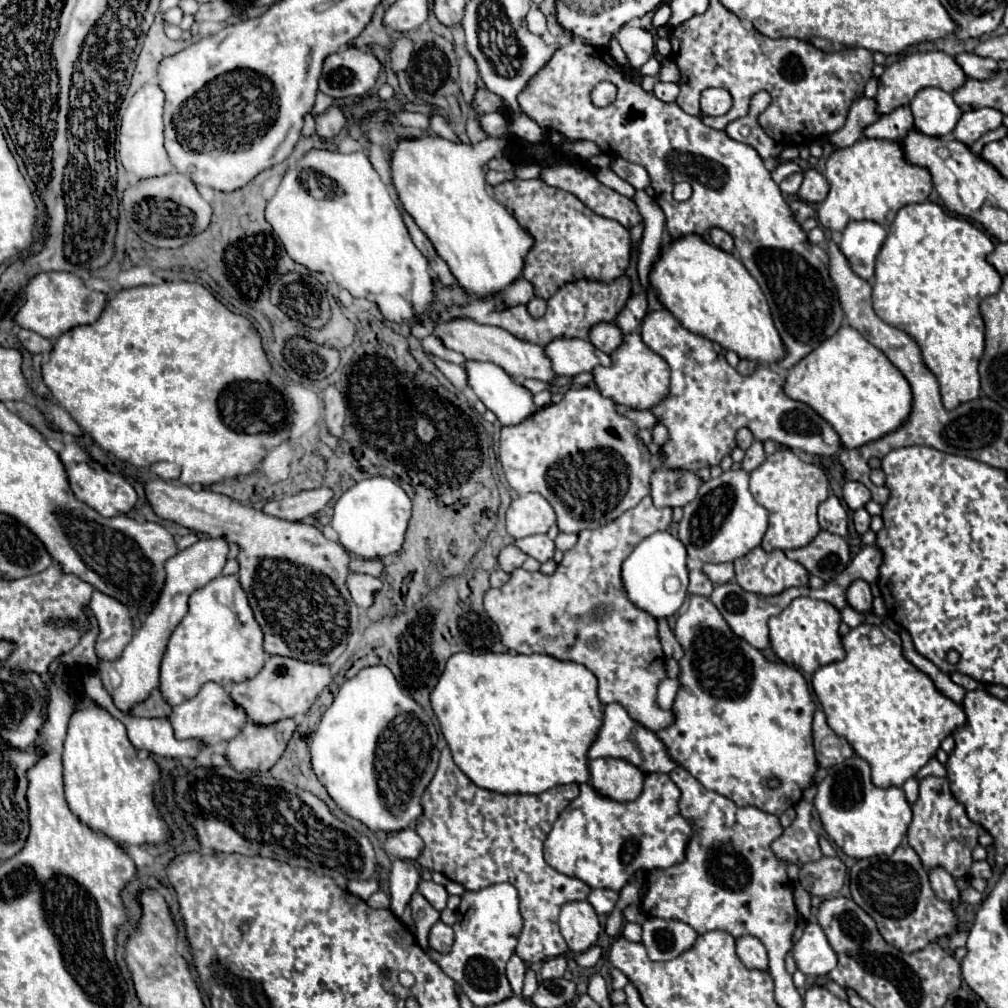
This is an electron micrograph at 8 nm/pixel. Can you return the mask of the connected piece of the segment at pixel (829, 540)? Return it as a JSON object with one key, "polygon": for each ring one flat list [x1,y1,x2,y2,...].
{"polygon":[[820,531,806,547,786,551,786,557,802,563,810,575,832,581,832,577,838,577,848,567,850,549,840,535]]}

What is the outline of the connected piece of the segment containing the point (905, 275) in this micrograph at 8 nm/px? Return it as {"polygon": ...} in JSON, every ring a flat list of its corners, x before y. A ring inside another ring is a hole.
{"polygon":[[914,203,898,211,876,259,874,311,918,341,924,363,938,379,946,409,980,397,978,363,984,353,984,321,978,305,1002,285,1002,277,986,261,992,249,992,239,970,221,946,215,936,203]]}

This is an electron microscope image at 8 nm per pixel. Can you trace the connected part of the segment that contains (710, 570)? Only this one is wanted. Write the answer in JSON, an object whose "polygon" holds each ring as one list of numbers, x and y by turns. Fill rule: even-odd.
{"polygon":[[720,563,720,565,704,565,702,571,708,575,708,579,714,585,722,585,734,579,734,565,732,563]]}

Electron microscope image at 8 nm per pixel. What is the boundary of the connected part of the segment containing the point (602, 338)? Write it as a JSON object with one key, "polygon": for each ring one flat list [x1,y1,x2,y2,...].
{"polygon":[[596,323,588,331,588,339,604,353,612,353,622,343,622,331,614,323]]}

